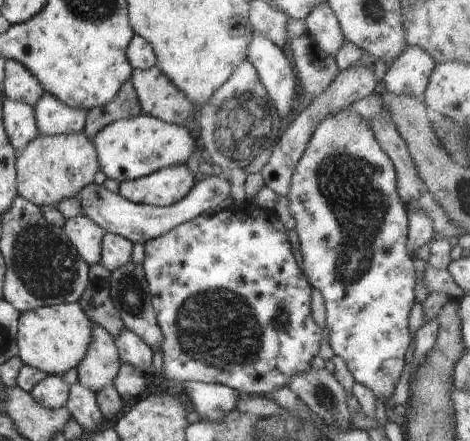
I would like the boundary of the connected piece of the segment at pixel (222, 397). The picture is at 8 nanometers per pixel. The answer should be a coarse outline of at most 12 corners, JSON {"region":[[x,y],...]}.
{"region":[[184,382],[202,419],[222,421],[241,395],[217,383]]}

